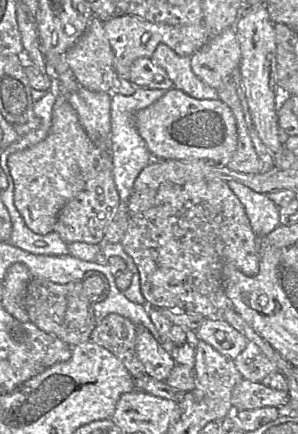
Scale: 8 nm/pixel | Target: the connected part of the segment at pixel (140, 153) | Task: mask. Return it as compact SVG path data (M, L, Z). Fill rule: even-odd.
M136 87L135 92L129 96L111 94L111 130L109 134L110 148L112 149L113 176L120 202L128 202L134 192L134 182L141 171L154 159L148 150L145 141L139 135L135 125L135 114L165 94L164 89Z

